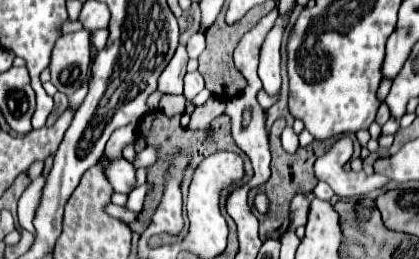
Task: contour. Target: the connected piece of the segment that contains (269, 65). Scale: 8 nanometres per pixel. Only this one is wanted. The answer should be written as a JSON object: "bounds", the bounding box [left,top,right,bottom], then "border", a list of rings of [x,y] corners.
{"bounds":[260,18,288,96],"border":[[[278,18],[276,26],[270,30],[270,34],[264,40],[264,46],[260,50],[260,80],[264,84],[264,90],[268,96],[276,96],[280,92],[280,44],[282,34],[288,18]]]}

